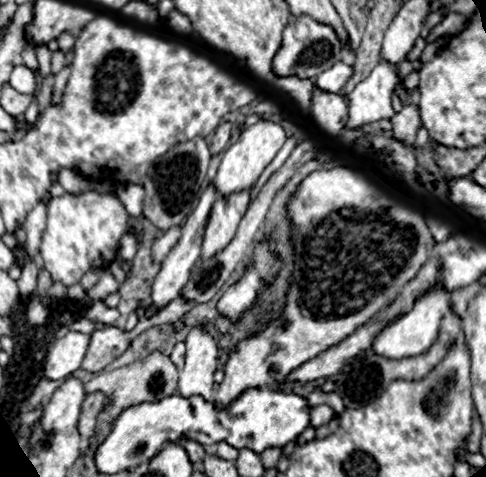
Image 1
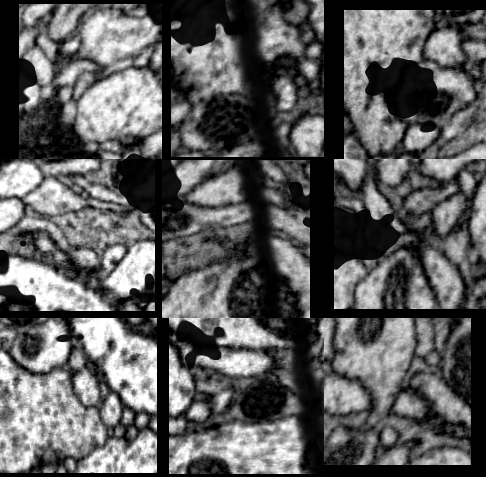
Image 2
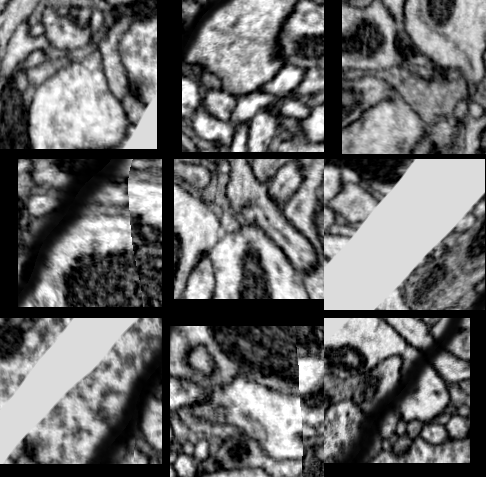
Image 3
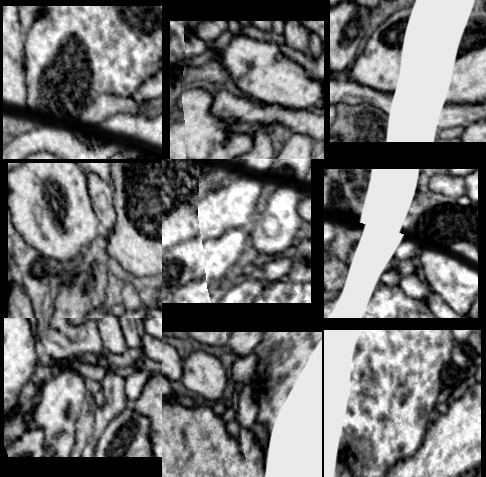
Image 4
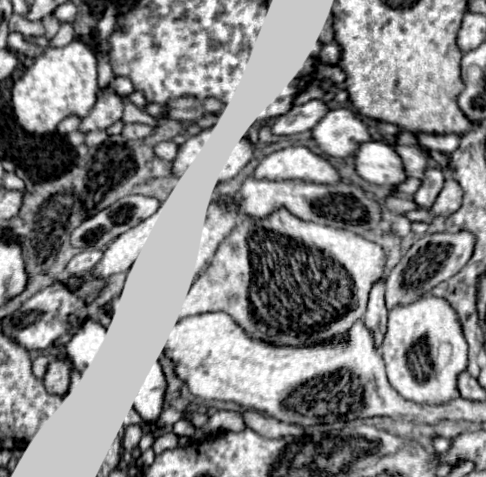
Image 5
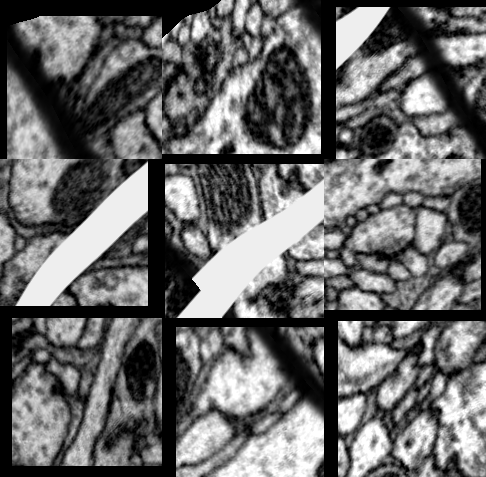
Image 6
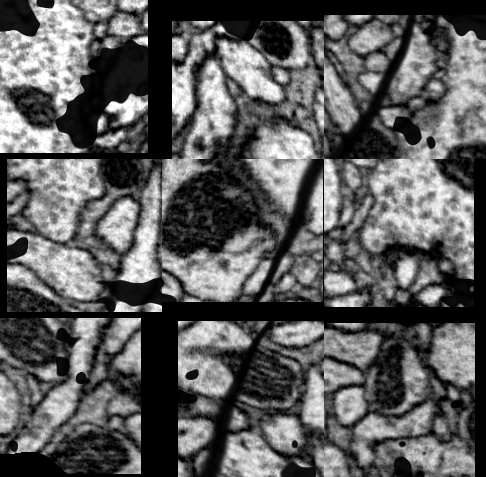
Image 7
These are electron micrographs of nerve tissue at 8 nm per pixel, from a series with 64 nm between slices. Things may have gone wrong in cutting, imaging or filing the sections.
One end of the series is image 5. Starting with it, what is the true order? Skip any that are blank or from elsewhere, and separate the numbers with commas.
5, 4, 3, 2, 1, 7, 6

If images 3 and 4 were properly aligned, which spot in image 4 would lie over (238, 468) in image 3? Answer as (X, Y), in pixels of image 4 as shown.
(138, 88)

